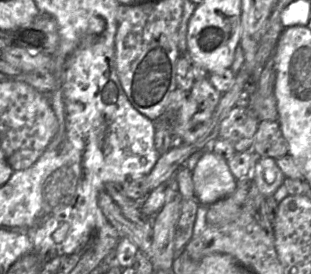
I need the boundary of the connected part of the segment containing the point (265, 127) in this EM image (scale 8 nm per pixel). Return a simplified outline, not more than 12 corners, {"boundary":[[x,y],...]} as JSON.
{"boundary":[[259,121],[252,151],[261,158],[288,154],[278,121]]}

